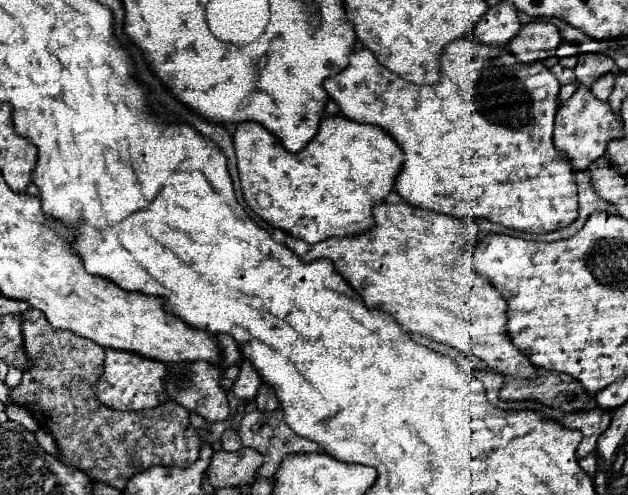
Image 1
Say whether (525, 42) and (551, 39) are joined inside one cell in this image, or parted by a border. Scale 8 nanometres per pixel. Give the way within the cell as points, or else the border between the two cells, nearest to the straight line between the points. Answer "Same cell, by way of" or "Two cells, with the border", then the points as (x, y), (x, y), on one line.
Same cell, by way of (545, 46)

